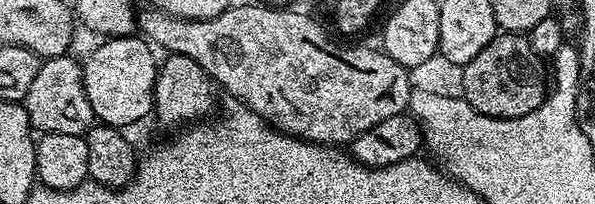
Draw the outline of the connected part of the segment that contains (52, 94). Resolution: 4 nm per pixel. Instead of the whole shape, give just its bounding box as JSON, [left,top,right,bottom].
[23,54,94,134]

